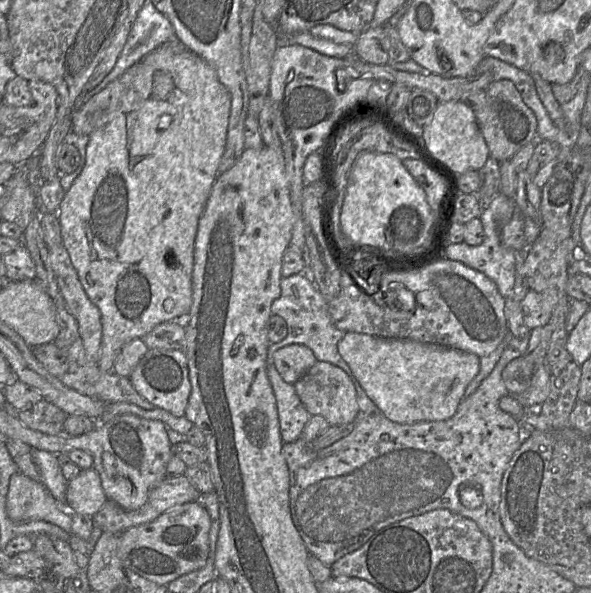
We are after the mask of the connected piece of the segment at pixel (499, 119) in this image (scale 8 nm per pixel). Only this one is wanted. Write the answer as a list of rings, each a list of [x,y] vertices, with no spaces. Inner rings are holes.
[[[508,79],[491,81],[485,89],[485,94],[485,104],[474,110],[478,126],[488,146],[490,157],[498,162],[509,160],[522,146],[534,141],[537,130],[536,116],[523,102],[513,82]]]

